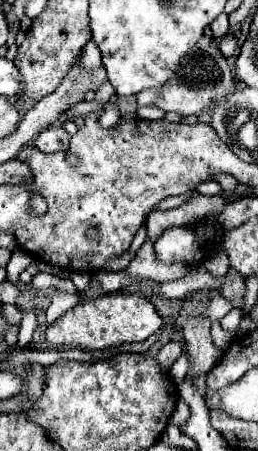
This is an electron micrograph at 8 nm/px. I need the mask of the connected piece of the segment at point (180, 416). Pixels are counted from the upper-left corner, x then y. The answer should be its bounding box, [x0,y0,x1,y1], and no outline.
[171,398,189,426]

